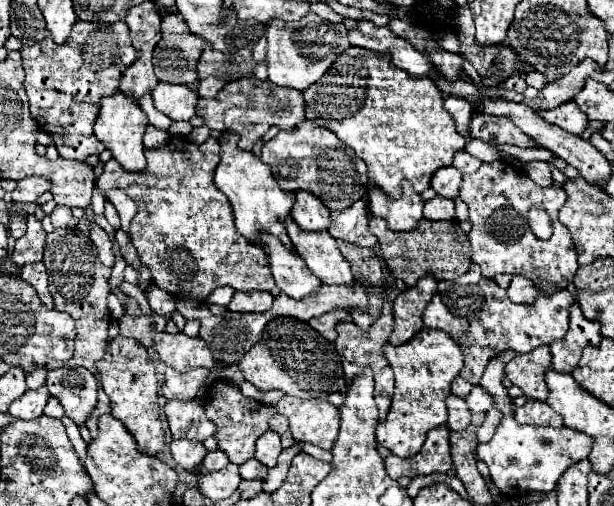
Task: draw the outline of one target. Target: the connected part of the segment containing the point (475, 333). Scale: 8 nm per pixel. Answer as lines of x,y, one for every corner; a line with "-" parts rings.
479,266
471,268
457,280
441,280
435,296
423,312
425,328
447,332
463,350
465,366
461,378
477,384
491,358
503,350
529,352
543,344
563,338
569,330
569,306
575,296
569,290
557,290
553,296
539,296
533,306
513,304
503,288
493,280
483,278

